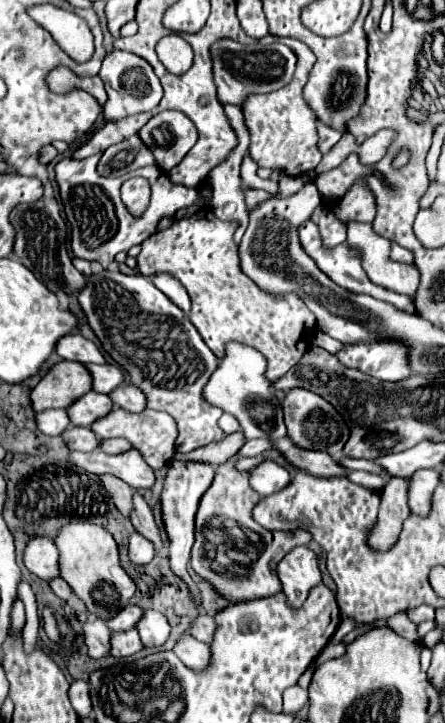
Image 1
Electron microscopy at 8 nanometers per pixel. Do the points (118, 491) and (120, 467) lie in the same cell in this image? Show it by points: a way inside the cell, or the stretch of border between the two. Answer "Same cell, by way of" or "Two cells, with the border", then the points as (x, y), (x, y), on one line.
Two cells, with the border (100, 476), (109, 474), (118, 477), (119, 479), (125, 481), (125, 483), (128, 483), (133, 489), (136, 489), (138, 492)

